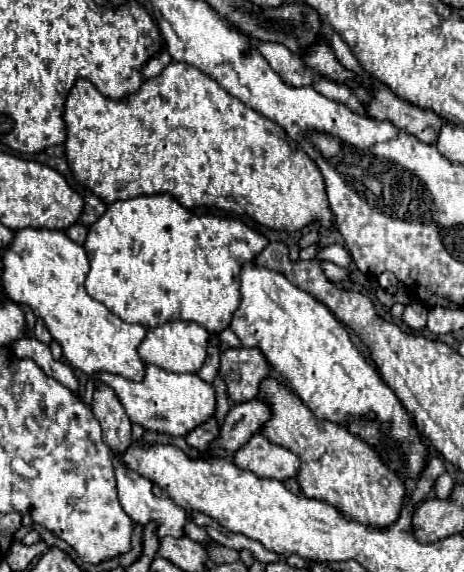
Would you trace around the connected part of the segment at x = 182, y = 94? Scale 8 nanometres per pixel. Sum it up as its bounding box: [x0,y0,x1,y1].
[63,63,333,231]

